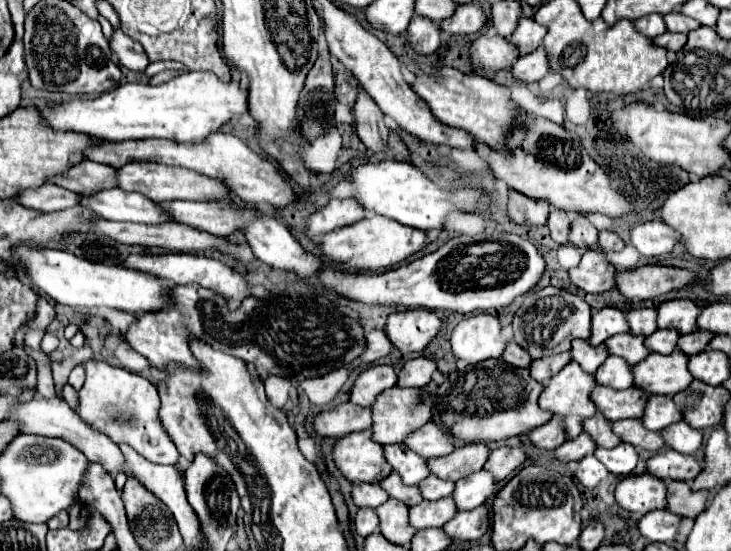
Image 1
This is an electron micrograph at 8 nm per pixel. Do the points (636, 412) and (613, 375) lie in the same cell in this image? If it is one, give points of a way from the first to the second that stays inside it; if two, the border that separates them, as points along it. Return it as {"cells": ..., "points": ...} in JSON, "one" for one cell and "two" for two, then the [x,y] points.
{"cells":"two","points":[[597,385],[607,386],[608,388],[615,388],[618,390],[625,390],[626,388],[631,388],[632,386]]}

